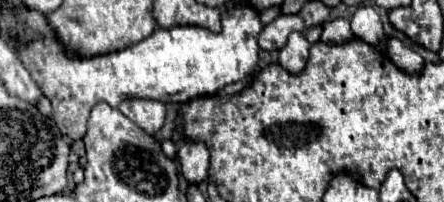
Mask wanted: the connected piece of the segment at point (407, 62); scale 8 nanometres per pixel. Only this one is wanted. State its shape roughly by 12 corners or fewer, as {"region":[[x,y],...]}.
{"region":[[387,39],[387,57],[405,73],[423,71],[423,57],[399,39]]}

